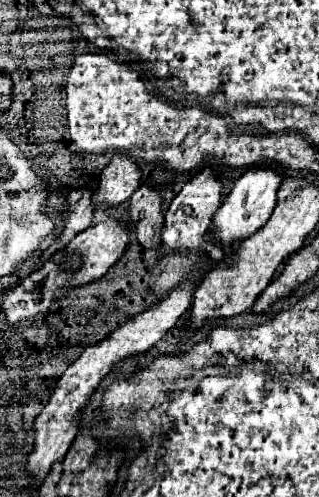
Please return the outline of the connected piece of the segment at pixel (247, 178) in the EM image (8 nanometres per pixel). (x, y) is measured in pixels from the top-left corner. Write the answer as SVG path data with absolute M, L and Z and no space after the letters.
M250 168L250 170L246 170L240 176L240 180L236 182L232 194L222 202L220 210L212 218L214 238L222 244L228 244L232 240L248 238L254 232L258 232L266 224L266 220L270 218L270 214L276 206L280 184L282 184L282 176L272 168Z

